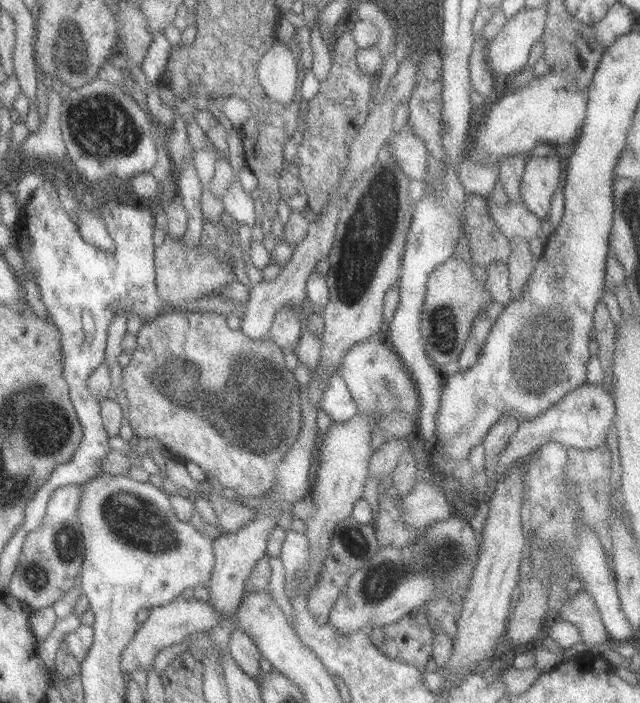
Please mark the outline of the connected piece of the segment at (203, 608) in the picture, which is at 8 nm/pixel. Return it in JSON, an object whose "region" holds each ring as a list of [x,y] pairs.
{"region":[[[182,596],[175,597],[173,600],[148,609],[148,614],[141,625],[138,625],[131,640],[123,648],[120,654],[119,669],[124,676],[127,672],[135,671],[135,668],[143,671],[149,670],[153,660],[162,648],[171,644],[185,643],[185,640],[192,634],[203,633],[213,625],[218,625],[224,620],[212,609],[208,603],[203,603],[199,599],[183,599]]]}

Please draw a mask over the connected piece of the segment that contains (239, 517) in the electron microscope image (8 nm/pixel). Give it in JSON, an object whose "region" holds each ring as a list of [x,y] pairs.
{"region":[[[217,490],[208,492],[205,499],[209,507],[213,509],[213,516],[217,519],[217,527],[221,528],[222,532],[234,533],[241,526],[249,524],[255,516],[255,508],[251,509],[245,506],[243,502],[229,501],[225,497],[221,497]]]}

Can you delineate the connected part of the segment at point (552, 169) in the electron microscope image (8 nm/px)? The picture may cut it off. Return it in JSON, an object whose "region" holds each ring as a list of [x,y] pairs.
{"region":[[[555,155],[531,156],[524,165],[519,186],[520,202],[540,220],[549,212],[550,200],[563,168],[560,161]]]}

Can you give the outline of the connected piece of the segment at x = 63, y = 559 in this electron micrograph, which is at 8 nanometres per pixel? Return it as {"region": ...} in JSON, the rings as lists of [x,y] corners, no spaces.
{"region":[[[67,485],[57,487],[47,500],[40,525],[25,535],[18,564],[8,582],[7,594],[24,602],[31,611],[39,610],[46,606],[52,606],[66,591],[75,586],[75,578],[82,563],[84,546],[80,534],[79,521],[77,521],[77,501],[80,495],[80,485]]]}

